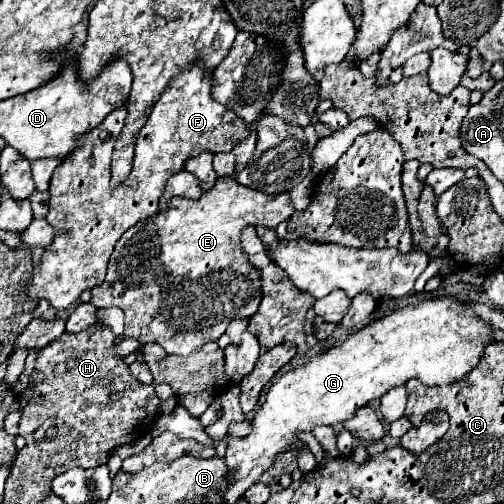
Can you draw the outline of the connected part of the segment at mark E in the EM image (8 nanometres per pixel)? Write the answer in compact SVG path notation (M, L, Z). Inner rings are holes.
M218 178L216 180L216 186L208 192L202 194L200 200L188 200L188 198L172 198L170 204L168 204L168 210L166 212L160 212L152 218L146 218L142 222L138 222L136 226L132 226L130 230L126 230L122 234L122 238L118 240L112 256L110 256L110 264L108 264L108 274L106 274L106 282L104 286L96 286L92 290L92 304L96 308L110 308L110 306L116 306L120 308L124 314L126 314L126 330L124 330L124 336L126 338L136 338L138 342L142 344L148 344L148 342L158 342L168 354L180 354L180 356L188 356L192 354L194 350L202 348L206 342L216 342L228 328L228 324L234 320L234 318L250 318L256 310L258 310L258 304L260 304L260 274L258 270L254 270L250 266L250 262L246 262L246 256L242 252L242 246L240 246L240 232L244 226L272 226L276 228L280 222L288 220L290 216L294 214L294 206L292 206L292 200L288 194L280 194L280 196L268 196L268 194L262 194L258 190L250 190L242 184L238 184L234 178ZM212 294L218 294L216 300L210 300Z

